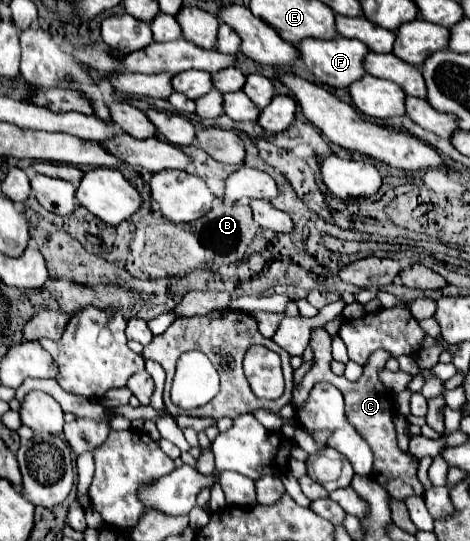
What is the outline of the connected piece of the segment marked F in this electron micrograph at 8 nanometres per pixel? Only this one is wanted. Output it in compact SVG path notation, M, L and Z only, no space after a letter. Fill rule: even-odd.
M308 37L308 39L302 39L296 47L298 47L300 59L308 67L308 71L312 71L314 77L324 85L348 87L348 83L354 83L356 79L366 75L366 71L362 67L362 59L368 53L368 47L364 47L364 43L360 43L358 39L336 37L336 39L330 39L330 41L322 41L322 39Z

